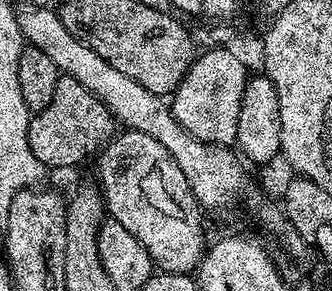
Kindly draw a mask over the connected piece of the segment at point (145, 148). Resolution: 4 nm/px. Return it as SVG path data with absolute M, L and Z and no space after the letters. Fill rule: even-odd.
M128 130L122 131L120 134L114 135L113 139L108 144L100 149L97 160L97 177L96 183L101 189L101 197L105 199L105 211L112 219L119 222L119 226L123 226L123 230L128 230L129 233L135 234L135 238L145 249L149 257L153 259L154 265L162 273L165 274L189 274L196 269L197 265L201 263L202 256L206 255L207 243L205 244L205 224L201 221L203 217L203 209L198 204L195 194L191 190L191 186L187 182L187 178L183 174L183 170L179 170L179 166L175 162L175 158L171 158L171 154L167 149L159 143L155 138L151 138L151 134L143 134L142 132L130 132Z

